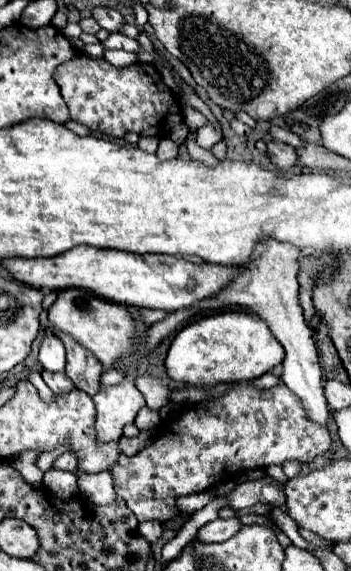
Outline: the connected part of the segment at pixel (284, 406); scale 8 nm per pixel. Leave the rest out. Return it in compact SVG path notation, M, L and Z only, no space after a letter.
M240 382L234 384L230 392L226 392L222 398L194 404L194 410L186 410L174 422L174 426L164 436L160 436L152 446L140 450L132 458L120 454L116 464L110 468L110 474L114 480L116 494L136 514L138 522L158 520L164 524L176 516L174 500L178 496L204 492L218 482L232 480L242 470L284 464L286 460L300 460L306 464L314 456L324 454L328 448L328 432L318 432L314 422L308 420L300 398L296 398L296 394L292 394L284 384L278 384L272 390L258 390L250 382Z

